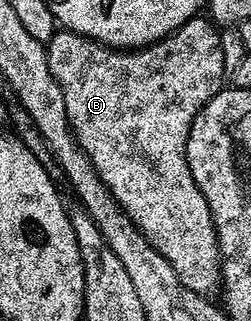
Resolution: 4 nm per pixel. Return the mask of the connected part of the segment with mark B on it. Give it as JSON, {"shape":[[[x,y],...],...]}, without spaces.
{"shape":[[[198,16],[187,20],[187,24],[180,26],[175,33],[168,34],[167,37],[160,38],[157,42],[152,42],[150,46],[140,48],[104,46],[102,42],[97,42],[94,38],[85,38],[82,34],[64,28],[58,29],[53,36],[53,39],[48,39],[45,48],[47,64],[51,68],[51,76],[55,76],[59,88],[63,92],[63,104],[67,112],[67,120],[77,143],[84,148],[95,172],[101,177],[103,184],[111,192],[111,196],[115,196],[117,203],[127,212],[131,221],[140,228],[146,240],[169,261],[171,268],[175,268],[181,283],[194,290],[196,294],[212,295],[212,290],[216,291],[221,285],[221,245],[217,243],[217,233],[211,216],[211,208],[207,204],[203,192],[199,192],[199,184],[195,184],[195,180],[191,176],[191,168],[187,164],[185,149],[187,148],[187,136],[191,132],[191,124],[195,120],[195,116],[221,91],[227,82],[223,44],[218,27],[208,17]]]}

